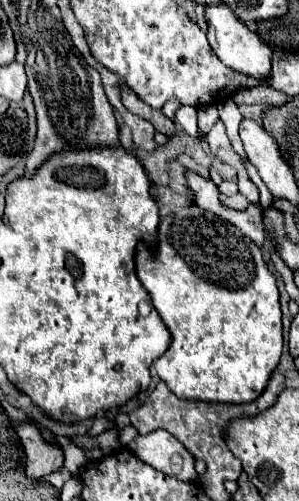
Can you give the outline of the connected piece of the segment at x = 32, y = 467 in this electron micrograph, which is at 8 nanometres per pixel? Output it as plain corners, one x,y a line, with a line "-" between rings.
21,423
17,433
27,455
27,477
41,479
63,467
64,453
61,447
47,443
35,423

